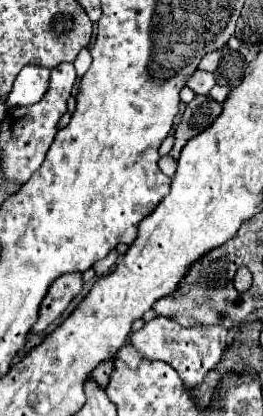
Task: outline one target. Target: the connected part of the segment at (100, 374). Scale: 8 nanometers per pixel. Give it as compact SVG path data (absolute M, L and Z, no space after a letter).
M114 357L108 359L106 363L100 363L100 365L94 369L94 379L96 379L96 383L98 383L100 387L106 387L112 369L114 369Z

